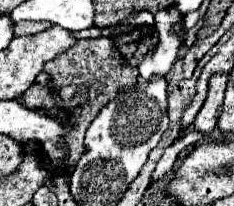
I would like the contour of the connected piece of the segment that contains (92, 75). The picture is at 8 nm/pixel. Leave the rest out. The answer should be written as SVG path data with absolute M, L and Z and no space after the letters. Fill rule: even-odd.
M99 37L99 39L79 39L73 47L67 51L59 53L55 59L51 59L45 65L45 71L51 75L51 81L47 85L31 85L23 97L19 97L19 103L25 103L27 109L43 111L51 117L57 117L61 125L65 125L67 135L65 141L69 145L69 171L75 167L77 159L83 153L83 137L95 115L115 97L123 87L131 87L137 83L139 71L137 67L129 67L123 63L123 57L115 49L115 39L113 37ZM63 85L75 85L77 95L71 101L63 101L59 97L59 89Z

